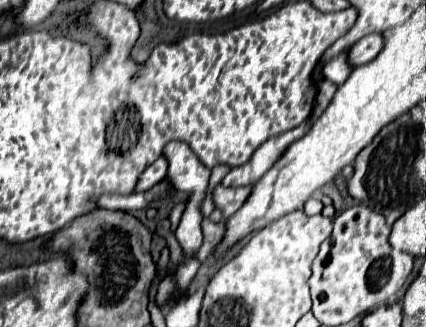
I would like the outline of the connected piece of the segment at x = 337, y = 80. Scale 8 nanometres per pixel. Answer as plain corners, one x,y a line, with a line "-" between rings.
345,54
333,58
329,64
323,66
323,76
327,80
331,80
333,84
343,84
349,74
351,74
351,66
347,64
347,56

